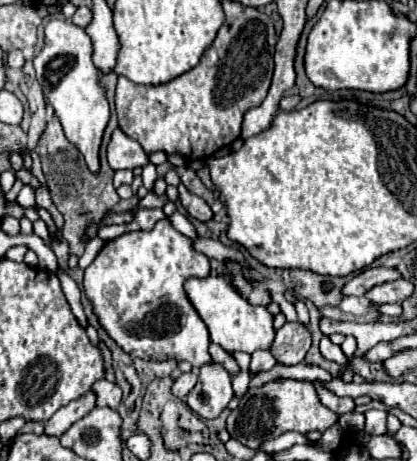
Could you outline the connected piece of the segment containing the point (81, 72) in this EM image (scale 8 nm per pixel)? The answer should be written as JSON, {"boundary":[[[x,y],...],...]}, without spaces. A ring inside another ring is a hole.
{"boundary":[[[52,18],[46,24],[46,40],[40,54],[34,58],[36,78],[42,86],[46,102],[52,106],[56,118],[62,124],[66,140],[78,148],[92,174],[100,170],[100,144],[106,124],[110,120],[110,104],[106,100],[106,88],[100,82],[100,70],[92,62],[92,40],[84,28],[78,28],[70,20]]]}

